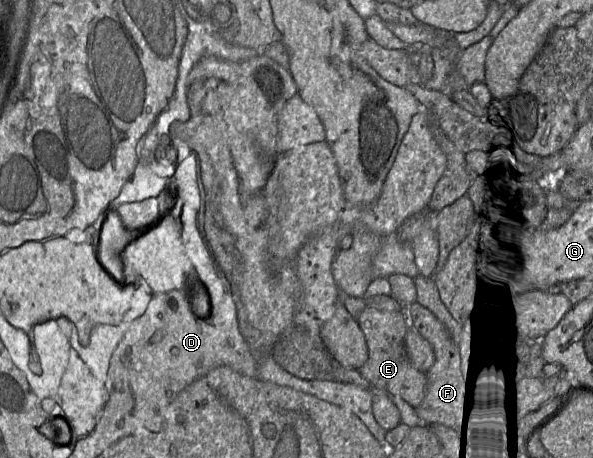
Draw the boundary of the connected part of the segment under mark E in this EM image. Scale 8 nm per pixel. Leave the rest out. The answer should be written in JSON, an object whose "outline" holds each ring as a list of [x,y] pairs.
{"outline":[[[366,303],[366,307],[357,317],[357,323],[368,346],[368,359],[359,369],[360,375],[374,387],[372,389],[399,396],[412,408],[418,408],[425,397],[428,378],[408,358],[405,348],[405,336],[409,327],[407,315],[403,311],[386,311]]]}

